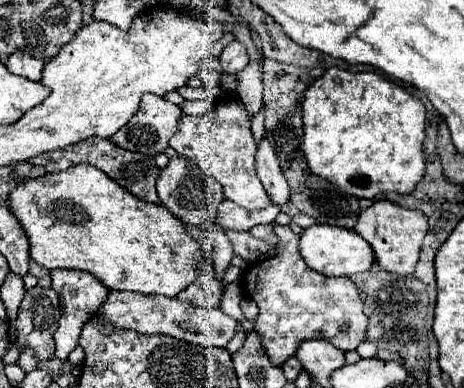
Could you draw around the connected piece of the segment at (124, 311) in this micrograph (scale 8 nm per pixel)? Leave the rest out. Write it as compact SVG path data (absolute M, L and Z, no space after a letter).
M109 292L109 298L105 306L99 310L99 314L111 324L121 328L131 328L141 334L153 334L153 332L167 334L205 348L225 348L237 332L237 322L231 316L223 314L221 310L189 306L177 298L165 298L165 296L149 298L129 292Z

